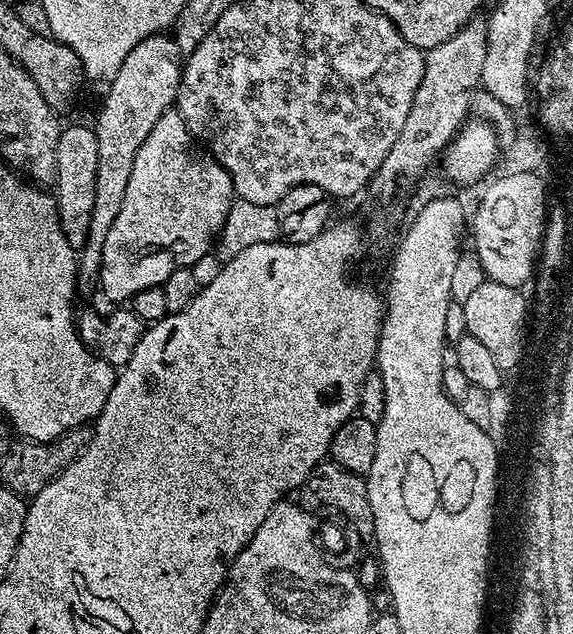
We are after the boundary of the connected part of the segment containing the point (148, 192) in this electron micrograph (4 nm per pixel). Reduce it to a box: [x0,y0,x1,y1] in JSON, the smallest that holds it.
[98,110,233,304]

